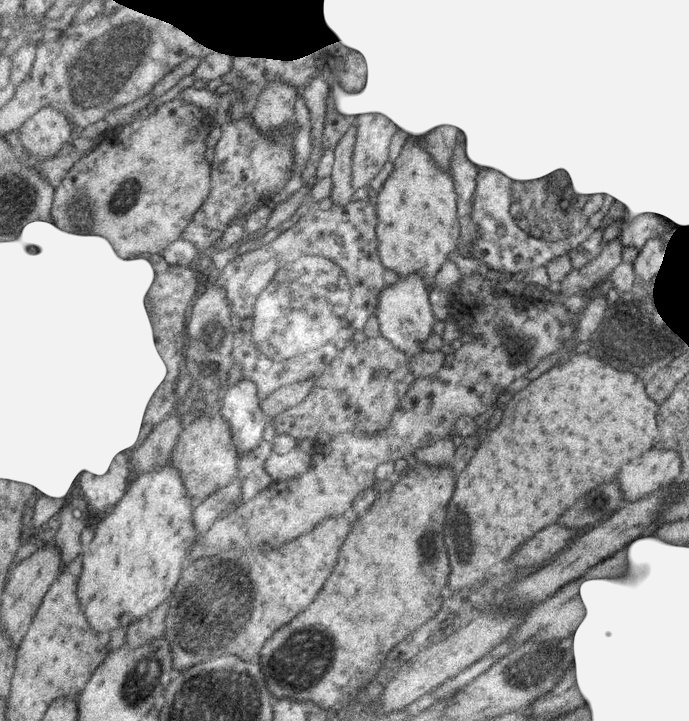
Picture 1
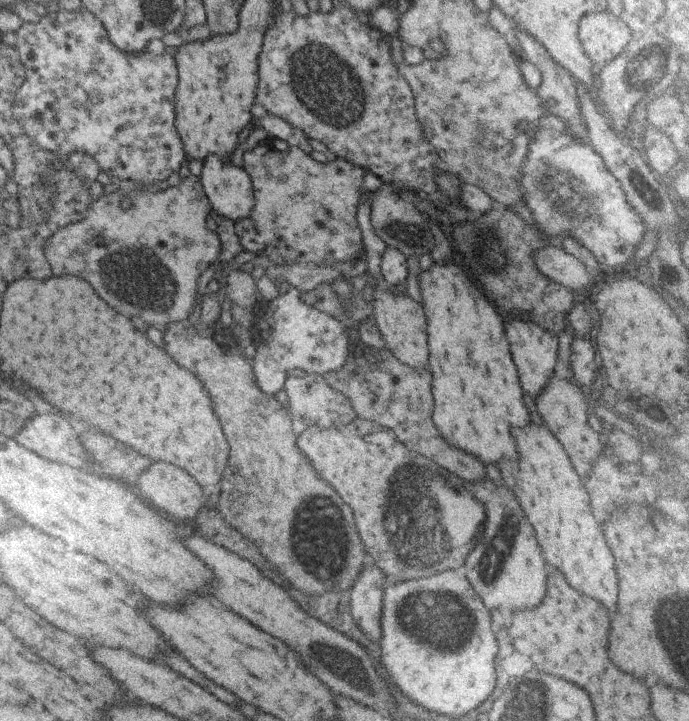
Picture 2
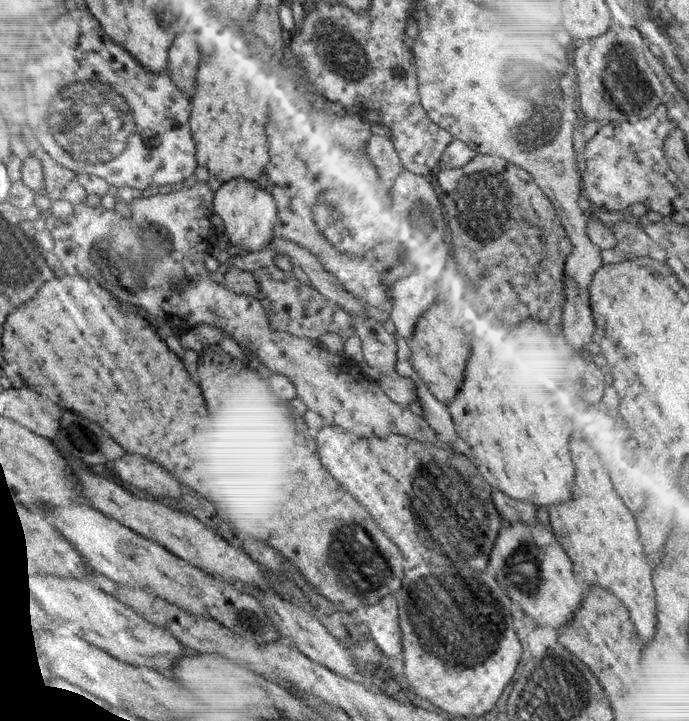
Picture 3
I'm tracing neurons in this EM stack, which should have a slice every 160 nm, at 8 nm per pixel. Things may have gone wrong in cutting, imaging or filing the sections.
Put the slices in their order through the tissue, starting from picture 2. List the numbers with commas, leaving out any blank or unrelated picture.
2, 3, 1

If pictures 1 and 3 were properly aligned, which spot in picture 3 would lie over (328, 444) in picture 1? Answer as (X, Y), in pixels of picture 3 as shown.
(331, 364)

